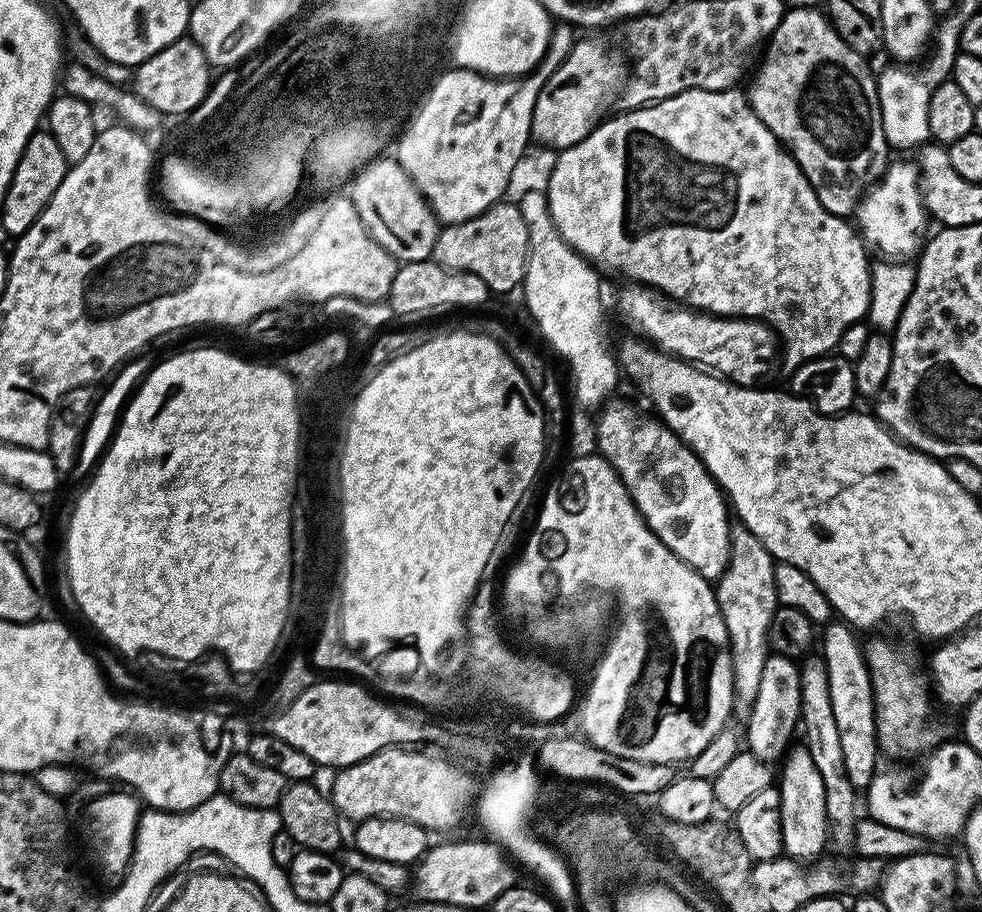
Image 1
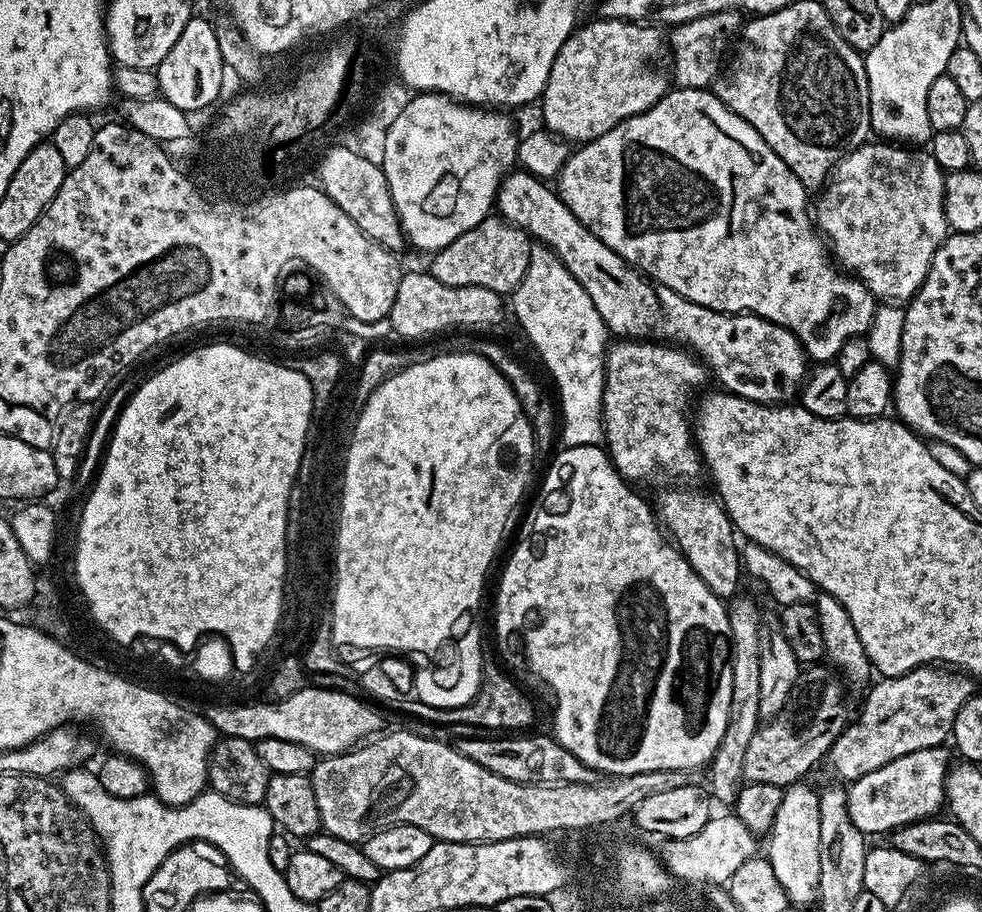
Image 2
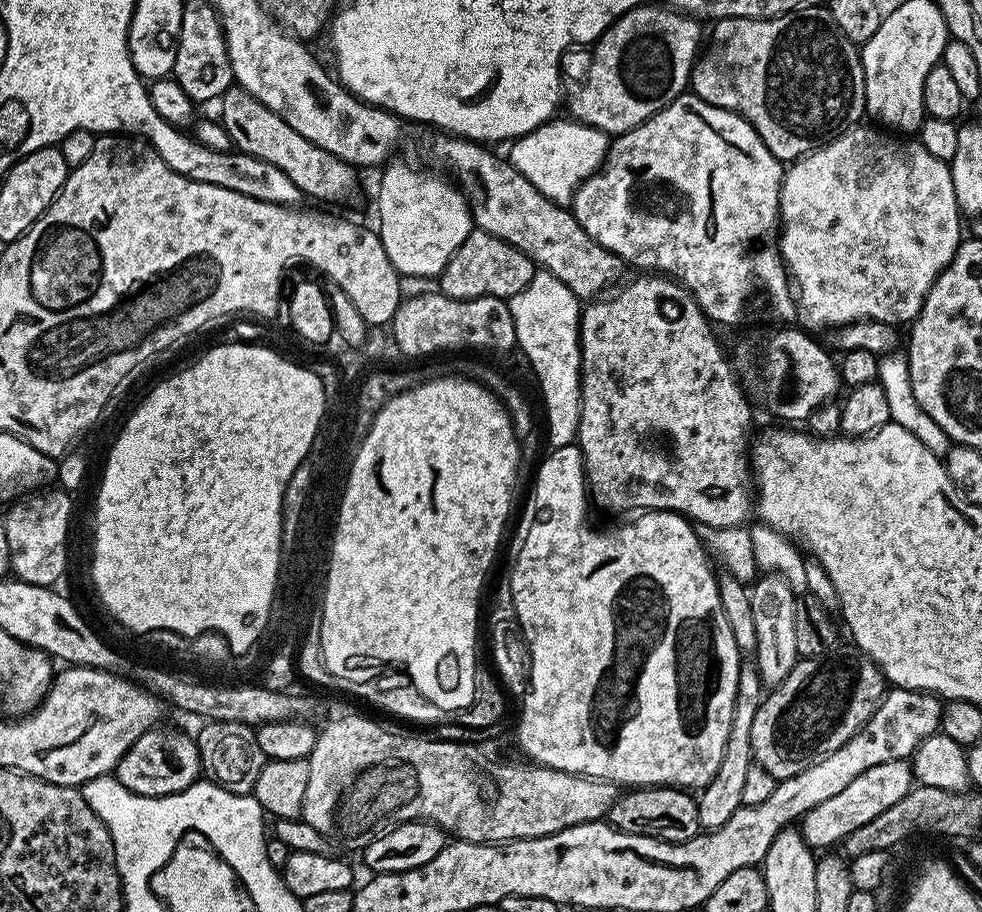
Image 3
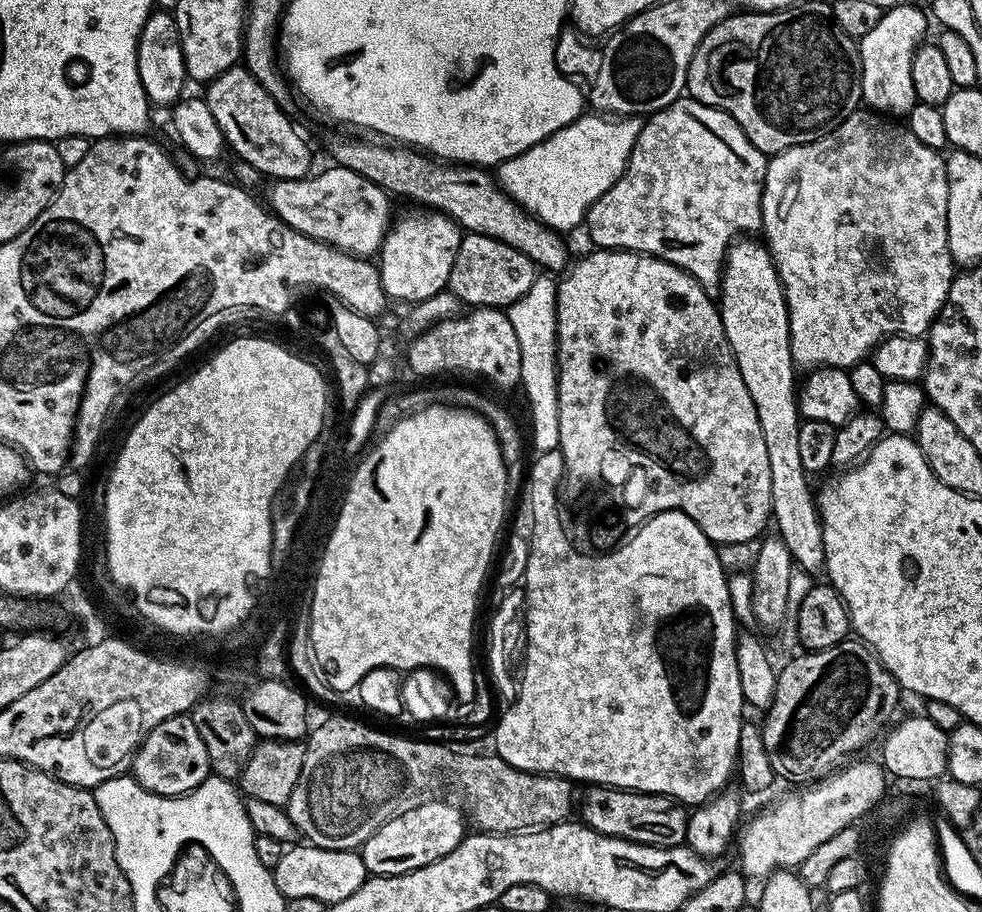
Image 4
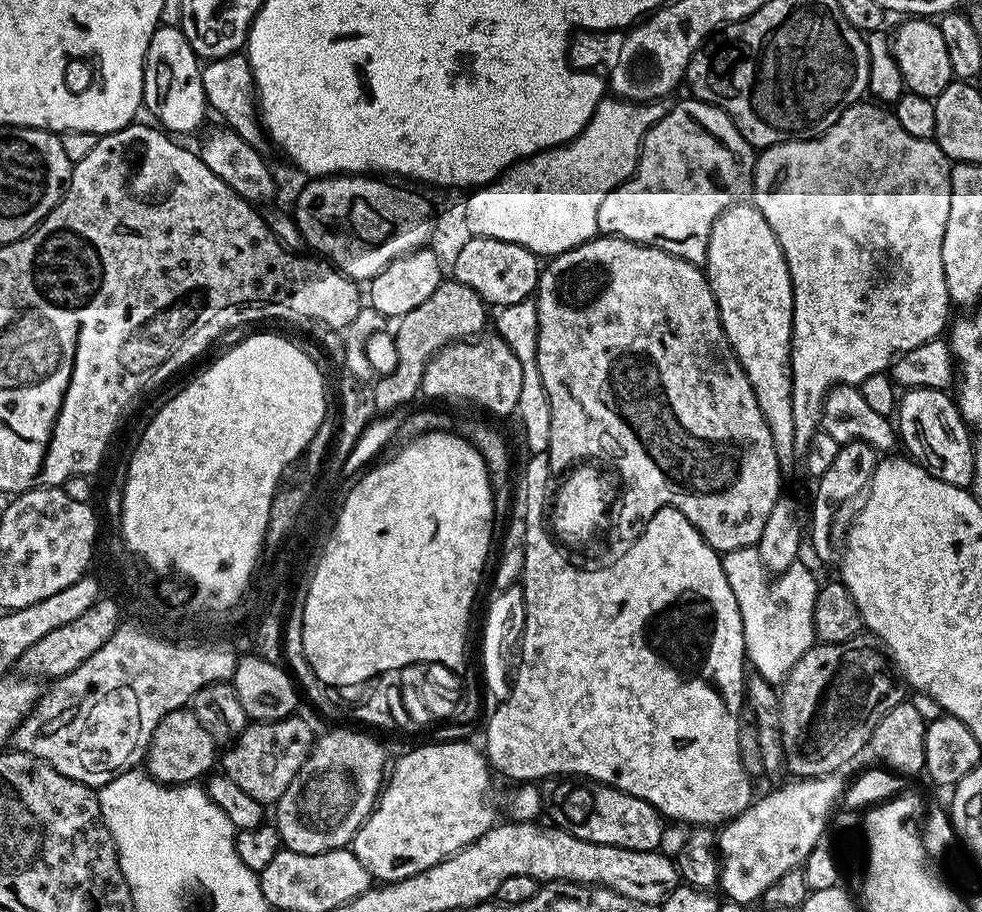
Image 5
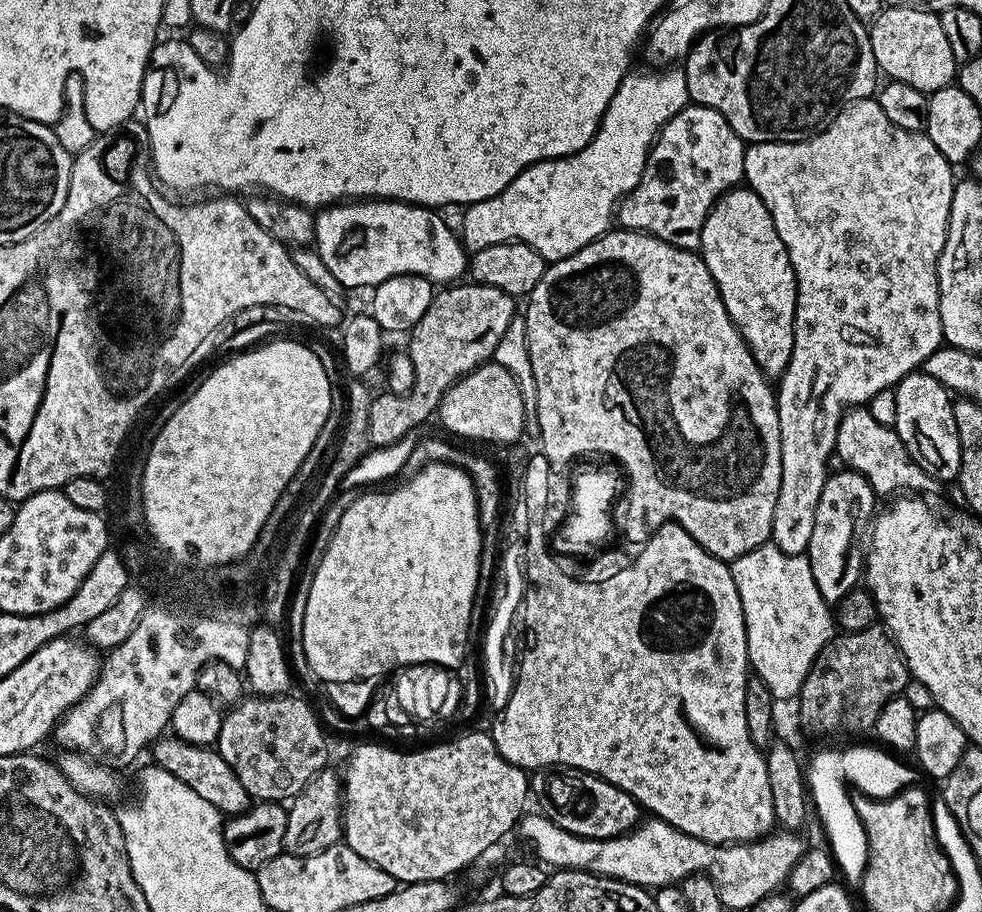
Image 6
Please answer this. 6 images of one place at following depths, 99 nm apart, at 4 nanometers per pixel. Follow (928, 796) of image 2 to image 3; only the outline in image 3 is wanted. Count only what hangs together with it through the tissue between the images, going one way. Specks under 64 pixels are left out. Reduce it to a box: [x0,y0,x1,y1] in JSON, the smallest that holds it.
[802,760,914,850]

